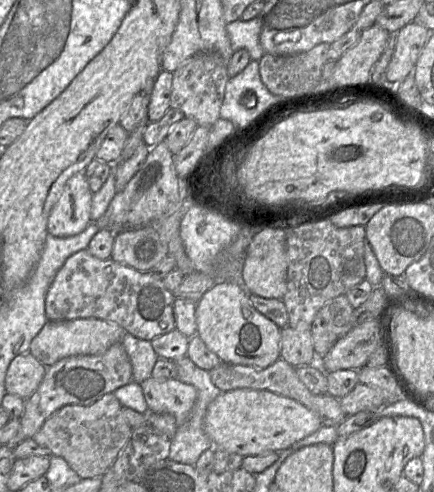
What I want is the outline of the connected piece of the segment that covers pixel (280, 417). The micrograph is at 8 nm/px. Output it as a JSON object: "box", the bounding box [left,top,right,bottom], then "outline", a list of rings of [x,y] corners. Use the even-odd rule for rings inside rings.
{"box":[204,388,322,456],"outline":[[[239,388],[221,392],[210,402],[204,430],[214,448],[241,456],[282,451],[322,426],[319,416],[298,401],[268,390]]]}

